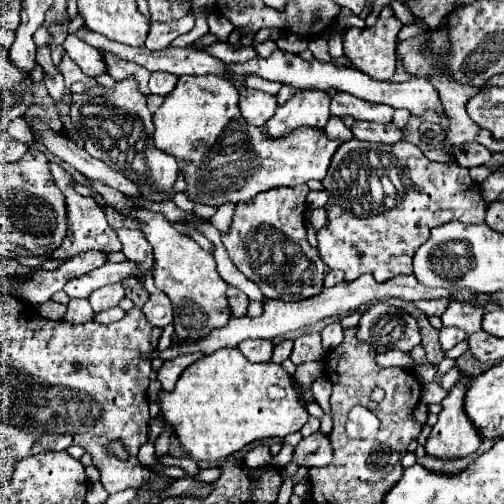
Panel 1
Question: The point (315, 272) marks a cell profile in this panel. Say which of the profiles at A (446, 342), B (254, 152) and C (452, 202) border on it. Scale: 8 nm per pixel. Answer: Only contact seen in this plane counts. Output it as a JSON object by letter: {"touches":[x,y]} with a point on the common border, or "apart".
{"A":"apart","B":{"touches":[269,190]},"C":{"touches":[322,259]}}

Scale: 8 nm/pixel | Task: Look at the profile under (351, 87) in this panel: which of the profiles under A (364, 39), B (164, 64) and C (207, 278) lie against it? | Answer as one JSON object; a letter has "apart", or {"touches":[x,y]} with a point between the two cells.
{"A":{"touches":[369,75]},"B":{"touches":[226,70]},"C":"apart"}

